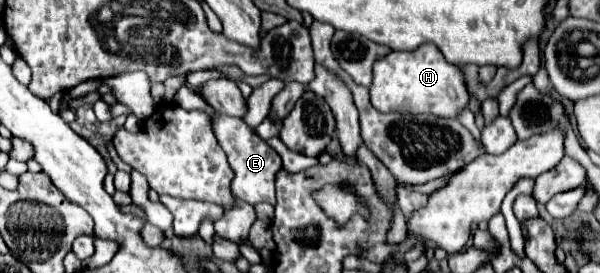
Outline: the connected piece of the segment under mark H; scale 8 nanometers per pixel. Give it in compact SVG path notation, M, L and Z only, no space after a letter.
M423 43L415 51L391 51L375 63L371 103L383 113L429 113L435 117L457 119L459 111L469 105L469 91L463 71L443 59L433 43Z

